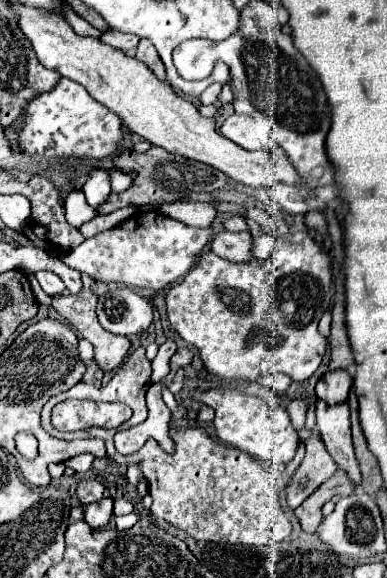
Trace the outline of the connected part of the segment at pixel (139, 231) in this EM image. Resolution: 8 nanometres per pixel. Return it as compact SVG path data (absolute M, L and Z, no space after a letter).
M159 212L135 214L115 228L87 238L61 260L67 266L93 276L95 280L117 282L129 288L157 292L173 284L193 268L205 244L211 240L211 234L211 228L191 228Z

